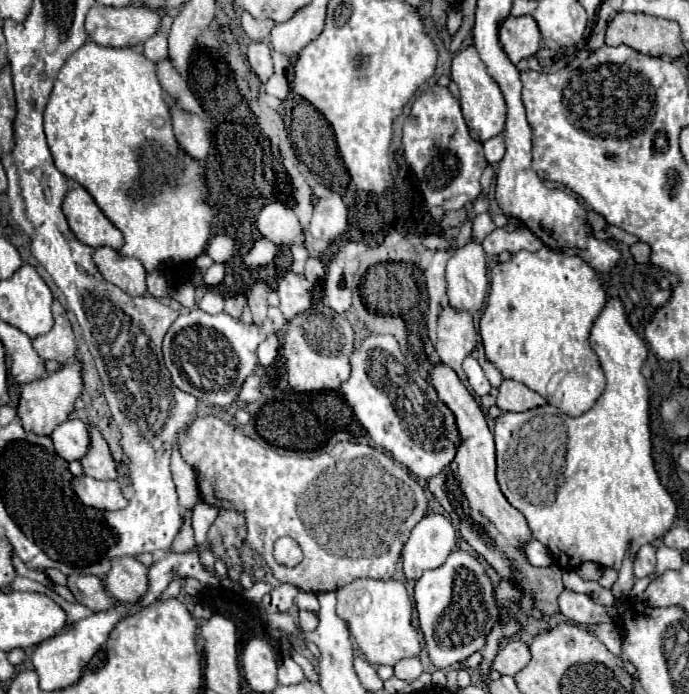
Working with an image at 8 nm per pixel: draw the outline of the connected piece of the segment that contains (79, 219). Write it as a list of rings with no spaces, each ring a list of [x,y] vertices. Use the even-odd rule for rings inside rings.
[[[74,180],[68,182],[70,190],[64,196],[62,212],[68,220],[70,230],[86,246],[110,246],[118,250],[124,244],[122,232],[102,214],[92,196]]]

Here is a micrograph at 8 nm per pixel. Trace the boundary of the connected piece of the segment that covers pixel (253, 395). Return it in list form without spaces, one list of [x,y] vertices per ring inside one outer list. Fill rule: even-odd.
[[[252,374],[246,378],[238,400],[240,400],[240,404],[250,404],[250,402],[256,402],[258,398],[260,398],[260,376]]]

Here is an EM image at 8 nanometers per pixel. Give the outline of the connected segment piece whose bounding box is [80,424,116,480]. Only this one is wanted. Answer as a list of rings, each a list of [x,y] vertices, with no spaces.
[[[88,424],[88,434],[92,438],[92,446],[88,448],[88,454],[80,458],[84,474],[98,480],[116,480],[116,464],[108,450],[106,440],[98,432],[98,428],[94,428],[92,424]]]

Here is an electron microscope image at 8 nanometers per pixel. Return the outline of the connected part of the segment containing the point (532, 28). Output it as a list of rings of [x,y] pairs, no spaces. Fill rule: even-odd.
[[[508,16],[500,26],[502,48],[514,64],[536,54],[540,40],[540,30],[532,16]]]

